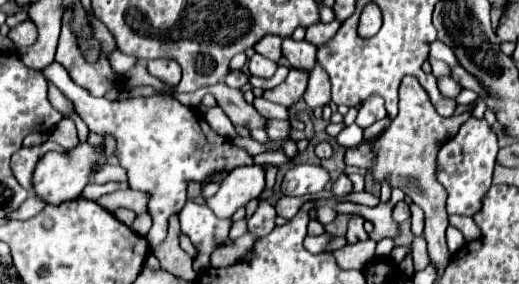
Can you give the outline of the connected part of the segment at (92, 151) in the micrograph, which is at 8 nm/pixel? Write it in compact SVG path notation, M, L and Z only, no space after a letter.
M80 142L78 146L64 152L48 152L34 170L34 190L46 202L64 202L74 200L82 194L84 186L96 174L98 158L104 152L104 146L92 146L90 142Z

